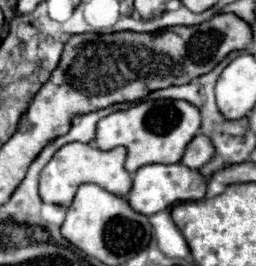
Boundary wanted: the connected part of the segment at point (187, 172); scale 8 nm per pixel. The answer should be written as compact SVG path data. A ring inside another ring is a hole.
M177 162L177 164L147 164L135 172L133 188L129 192L129 204L131 204L131 208L135 208L135 212L151 216L151 214L171 208L177 202L203 200L205 192L207 192L207 182L199 170L191 170L181 162Z

